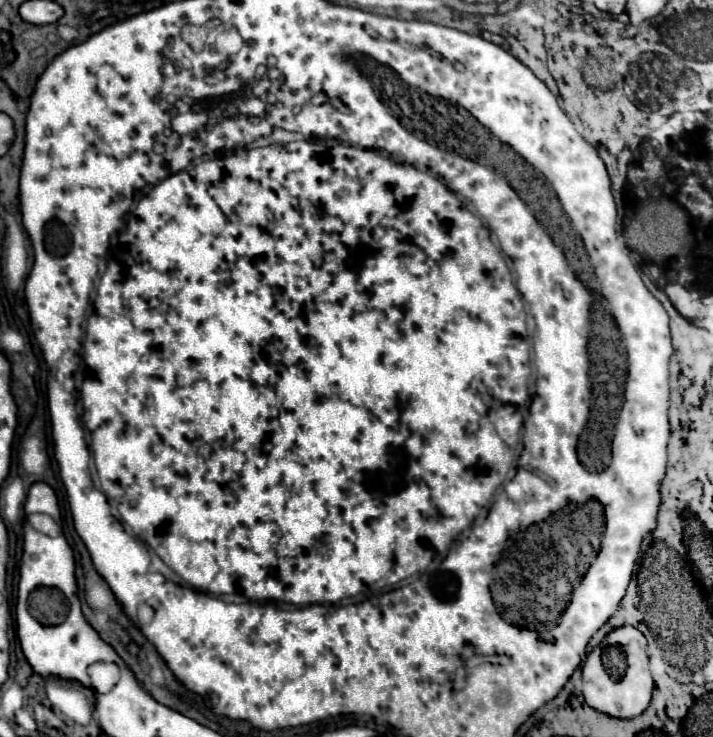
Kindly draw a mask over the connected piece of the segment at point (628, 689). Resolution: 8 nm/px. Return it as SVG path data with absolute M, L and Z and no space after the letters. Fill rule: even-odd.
M624 625L612 629L604 637L604 641L598 647L594 647L592 653L586 657L582 673L582 695L590 707L602 713L628 719L640 715L650 703L654 683L648 669L646 639L636 627Z

